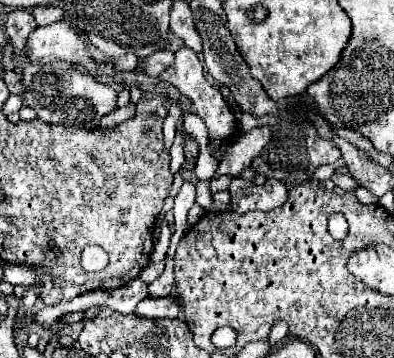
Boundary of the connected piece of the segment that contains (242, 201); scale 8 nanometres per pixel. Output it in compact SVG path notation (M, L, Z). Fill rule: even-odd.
M234 178L230 182L230 210L244 214L250 210L274 210L288 200L288 188L280 180L266 180L262 186Z

